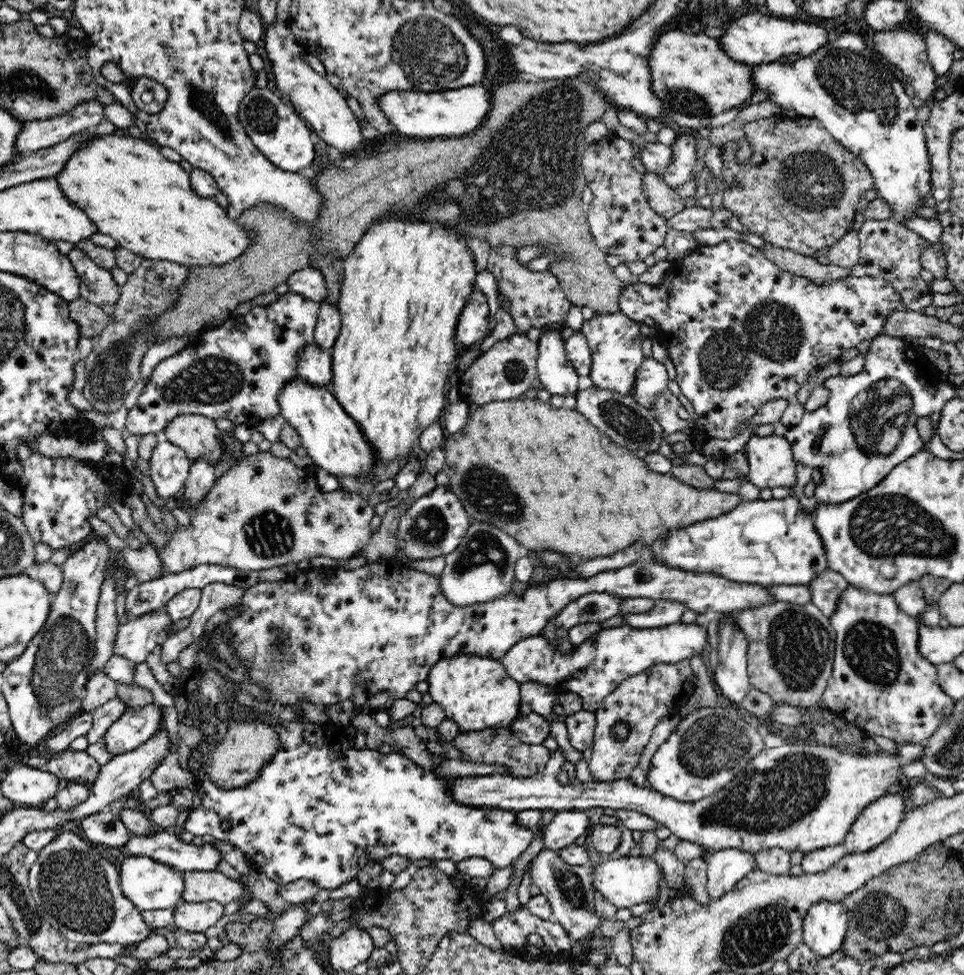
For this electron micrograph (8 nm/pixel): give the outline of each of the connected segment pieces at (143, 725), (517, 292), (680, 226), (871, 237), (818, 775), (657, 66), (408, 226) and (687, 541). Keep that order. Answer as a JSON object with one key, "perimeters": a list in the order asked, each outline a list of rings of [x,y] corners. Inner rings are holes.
{"perimeters":[[[[153,704],[140,709],[128,709],[104,733],[103,742],[110,756],[134,750],[150,740],[162,720],[162,707]]],[[[514,246],[491,248],[487,259],[487,269],[498,282],[499,297],[510,302],[510,314],[515,323],[515,332],[526,334],[529,328],[561,328],[565,326],[568,310],[572,303],[565,296],[558,279],[549,269],[532,272],[525,264],[514,258]]],[[[724,206],[719,210],[712,208],[693,207],[686,208],[682,212],[678,212],[676,216],[668,219],[668,227],[677,231],[704,232],[712,228],[728,229],[728,220],[736,218],[731,211],[724,209]]],[[[866,220],[857,233],[861,251],[858,262],[851,267],[851,275],[886,280],[896,289],[896,293],[900,293],[900,300],[907,311],[922,311],[932,304],[933,294],[926,282],[925,269],[920,264],[920,254],[926,247],[926,239],[897,220]]],[[[786,742],[781,748],[767,748],[752,758],[748,765],[716,794],[700,799],[698,802],[682,802],[666,796],[654,789],[641,787],[629,778],[615,781],[588,781],[578,784],[562,784],[557,780],[561,766],[565,761],[564,751],[550,751],[550,760],[546,767],[532,777],[513,778],[494,774],[494,776],[459,777],[451,782],[450,794],[454,802],[466,806],[484,806],[502,810],[544,810],[552,809],[555,813],[564,811],[586,811],[590,808],[613,808],[616,810],[635,810],[648,815],[671,830],[681,840],[689,840],[711,851],[736,848],[757,853],[761,850],[778,847],[791,853],[798,850],[802,854],[811,853],[819,848],[836,846],[843,843],[852,823],[868,804],[892,791],[893,785],[902,773],[902,766],[919,762],[924,751],[924,743],[896,743],[896,753],[888,754],[884,750],[872,753],[848,753],[836,746],[818,744],[796,745]]],[[[675,29],[660,35],[650,51],[649,69],[653,94],[663,102],[663,114],[678,126],[692,130],[698,129],[700,122],[741,105],[757,91],[751,81],[751,65],[730,58],[721,49],[719,39],[710,38],[703,32],[691,34]]],[[[391,217],[381,219],[373,226],[366,230],[366,234],[360,238],[354,250],[343,260],[344,282],[340,288],[340,297],[337,305],[341,314],[341,329],[338,333],[335,345],[331,351],[332,363],[332,387],[330,388],[335,395],[336,400],[342,405],[342,408],[348,413],[350,418],[358,423],[358,427],[362,431],[365,440],[375,450],[377,458],[377,466],[385,466],[390,464],[394,458],[409,458],[412,452],[412,446],[419,441],[421,433],[442,420],[447,405],[447,397],[444,396],[444,386],[449,380],[450,368],[454,364],[456,358],[456,341],[455,332],[457,320],[464,305],[472,296],[472,292],[476,289],[475,280],[477,273],[474,270],[474,257],[468,250],[466,238],[463,238],[456,229],[446,229],[446,223],[431,220],[431,222],[412,222],[408,219],[400,219]]],[[[795,495],[784,499],[743,501],[719,517],[670,530],[652,550],[658,564],[710,573],[742,584],[806,585],[827,568],[827,554],[811,514]]]]}

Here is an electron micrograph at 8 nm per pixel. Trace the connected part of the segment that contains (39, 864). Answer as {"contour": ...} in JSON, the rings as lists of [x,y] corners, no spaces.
{"contour":[[[72,831],[57,834],[48,845],[37,852],[37,861],[31,866],[29,872],[29,887],[38,908],[42,910],[41,915],[73,944],[138,944],[151,934],[156,934],[154,929],[145,925],[141,911],[124,896],[120,886],[118,864],[103,858],[96,852],[94,846]]]}

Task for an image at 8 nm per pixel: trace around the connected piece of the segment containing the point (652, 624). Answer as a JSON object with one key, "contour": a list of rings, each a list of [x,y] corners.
{"contour":[[[655,600],[656,606],[643,613],[628,613],[623,615],[624,625],[632,628],[656,628],[682,623],[682,614],[688,609],[681,602],[671,600]]]}

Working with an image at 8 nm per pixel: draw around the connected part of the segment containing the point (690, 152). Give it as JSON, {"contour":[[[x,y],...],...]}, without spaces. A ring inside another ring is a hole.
{"contour":[[[680,133],[676,137],[676,142],[670,146],[672,151],[672,162],[664,168],[659,176],[661,180],[672,189],[679,188],[685,184],[693,174],[696,165],[696,147],[698,136],[693,133]]]}

